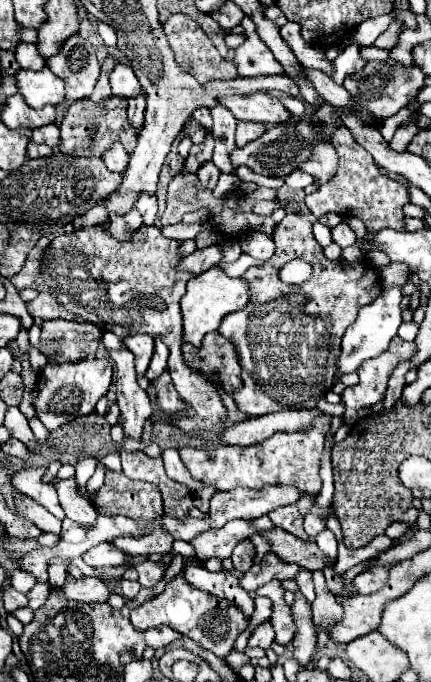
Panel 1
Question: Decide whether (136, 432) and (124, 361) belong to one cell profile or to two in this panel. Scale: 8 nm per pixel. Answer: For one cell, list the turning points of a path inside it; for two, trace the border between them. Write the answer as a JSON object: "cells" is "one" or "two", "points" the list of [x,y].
{"cells":"one","points":[[135,431]]}

